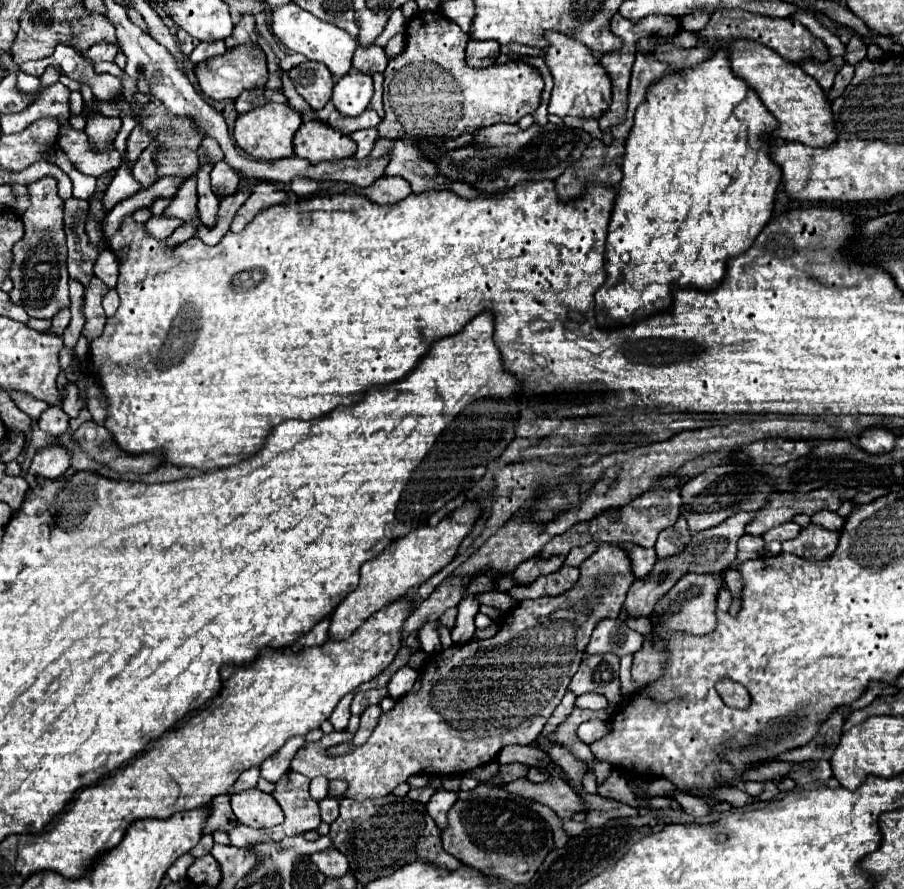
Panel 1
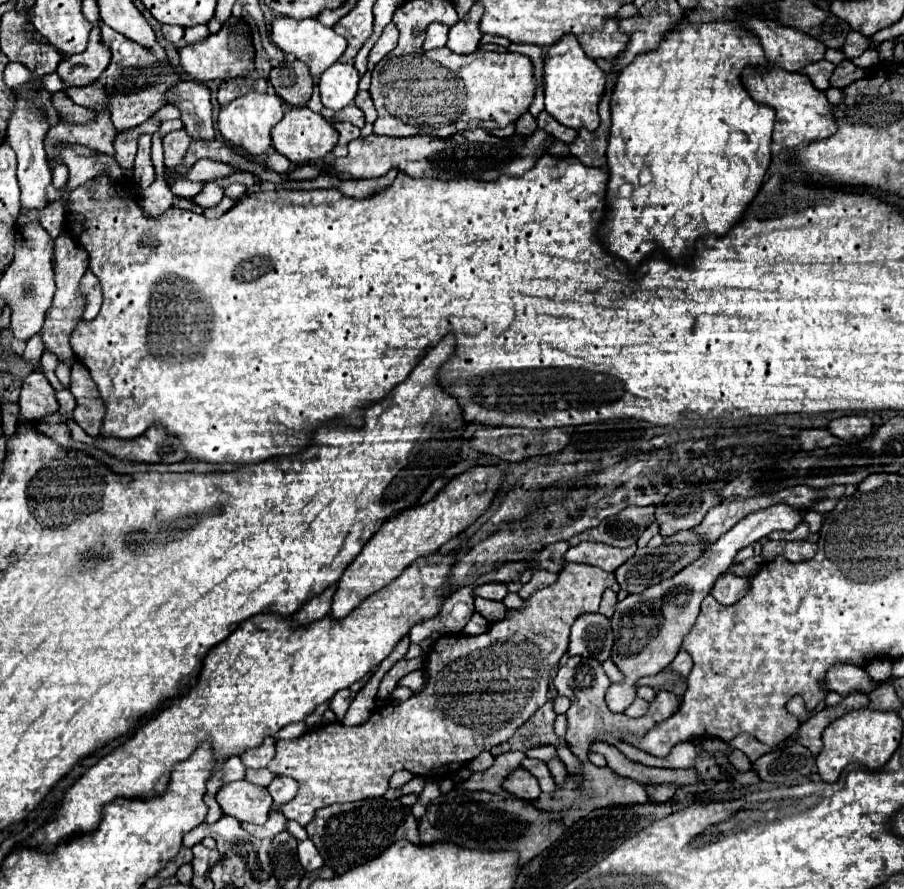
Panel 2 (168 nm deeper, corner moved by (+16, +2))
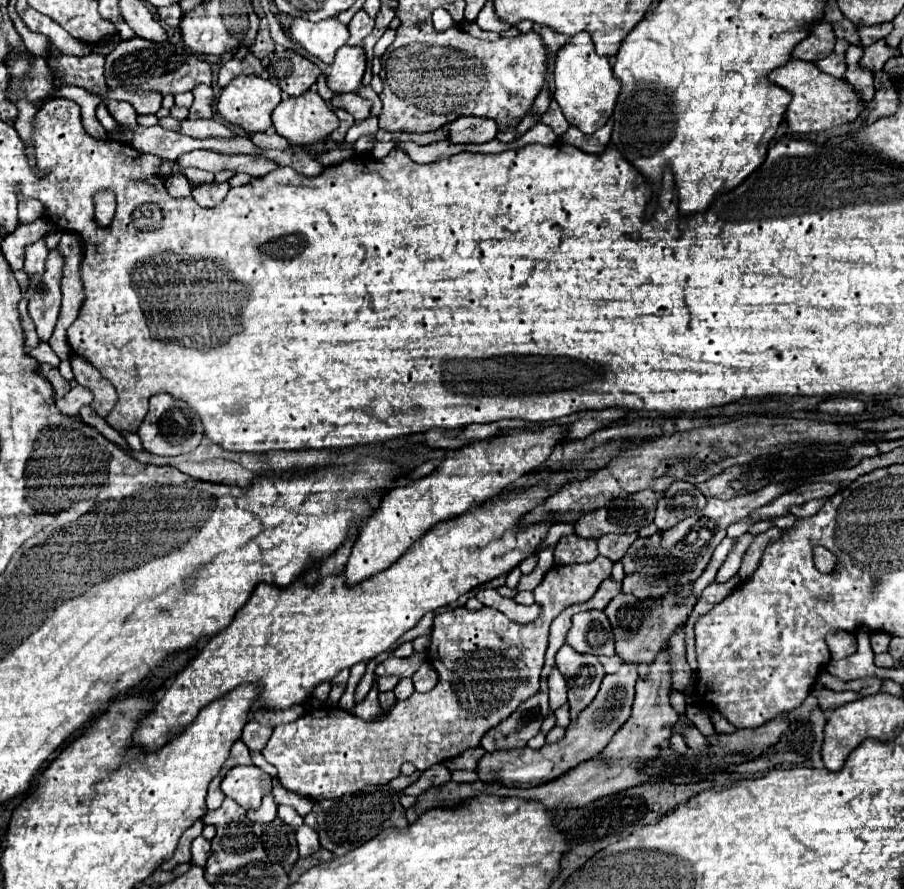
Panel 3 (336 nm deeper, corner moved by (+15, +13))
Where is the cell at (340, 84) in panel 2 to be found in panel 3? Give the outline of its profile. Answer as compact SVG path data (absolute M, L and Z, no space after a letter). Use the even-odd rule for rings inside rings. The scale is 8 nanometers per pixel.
M343 45L335 61L331 65L331 73L327 77L327 85L333 93L347 93L355 91L361 85L365 73L365 51L361 45Z

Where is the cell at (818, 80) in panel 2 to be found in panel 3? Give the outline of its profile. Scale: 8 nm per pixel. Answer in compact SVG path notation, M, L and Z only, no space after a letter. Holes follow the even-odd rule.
M831 53L829 57L825 57L825 59L821 59L821 61L817 61L817 67L821 69L821 71L825 71L825 73L829 73L829 75L833 75L833 77L843 77L843 73L845 73L845 55L841 53Z

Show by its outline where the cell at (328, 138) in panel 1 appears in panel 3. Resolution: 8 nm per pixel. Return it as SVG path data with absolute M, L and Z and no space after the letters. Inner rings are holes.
M305 91L299 97L287 97L285 101L281 101L275 109L273 109L273 127L275 131L285 137L291 145L299 145L299 147L307 147L307 145L315 145L325 141L339 125L337 115L333 113L333 109L327 105L327 101L321 99L321 95L317 91Z

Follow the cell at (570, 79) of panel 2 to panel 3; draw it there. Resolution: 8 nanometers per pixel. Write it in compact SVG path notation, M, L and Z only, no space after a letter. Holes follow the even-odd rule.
M577 33L561 47L555 59L555 101L561 105L565 119L591 135L601 129L613 115L613 107L619 95L619 79L613 77L607 57L595 53L595 45L589 33Z

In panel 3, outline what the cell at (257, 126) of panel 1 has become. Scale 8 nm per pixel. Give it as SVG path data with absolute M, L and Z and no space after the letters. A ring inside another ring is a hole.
M239 75L235 77L219 95L217 111L231 125L241 127L247 133L267 131L271 127L271 111L281 101L281 89L273 85L269 79L261 79L257 75Z

